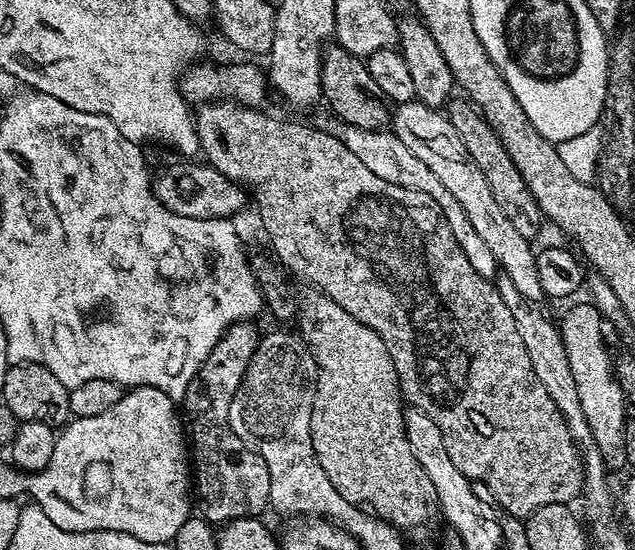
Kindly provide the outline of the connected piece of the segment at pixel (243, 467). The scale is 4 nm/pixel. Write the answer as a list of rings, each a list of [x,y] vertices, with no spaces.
[[[250,320],[236,321],[223,332],[223,338],[217,343],[217,347],[213,347],[213,351],[209,351],[205,363],[199,369],[199,374],[189,383],[187,396],[181,401],[181,409],[189,426],[189,457],[193,462],[193,489],[197,494],[198,508],[199,505],[203,508],[201,516],[208,523],[216,523],[215,521],[226,523],[242,517],[259,517],[262,509],[266,510],[271,503],[269,491],[271,480],[269,467],[265,467],[265,459],[261,459],[259,453],[246,445],[231,430],[229,423],[229,403],[233,403],[233,395],[245,375],[249,359],[255,354],[255,349],[261,340],[261,333],[251,325],[254,324]]]

